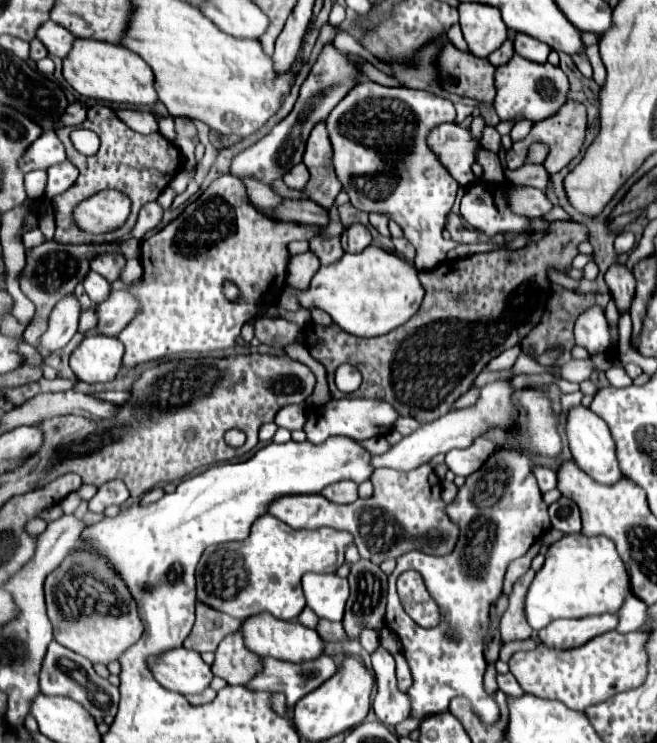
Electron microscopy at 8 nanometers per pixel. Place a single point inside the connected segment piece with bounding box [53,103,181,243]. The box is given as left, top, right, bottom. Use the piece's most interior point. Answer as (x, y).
(141, 167)

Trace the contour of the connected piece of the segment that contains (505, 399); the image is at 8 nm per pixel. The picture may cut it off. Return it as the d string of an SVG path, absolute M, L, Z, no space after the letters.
M513 377L487 383L479 391L479 399L475 405L465 407L465 409L453 409L453 411L449 411L449 415L435 419L433 423L421 425L415 433L411 433L409 437L403 437L401 443L397 443L389 453L385 453L381 457L371 457L371 465L373 467L391 467L391 469L399 469L399 471L411 471L411 469L419 467L421 463L429 463L435 455L451 451L453 447L459 447L459 449L469 447L469 443L473 443L473 439L481 437L489 429L505 431L505 427L509 427L509 423L513 423L513 415L517 415L517 407L513 407L515 389L511 385L511 379Z

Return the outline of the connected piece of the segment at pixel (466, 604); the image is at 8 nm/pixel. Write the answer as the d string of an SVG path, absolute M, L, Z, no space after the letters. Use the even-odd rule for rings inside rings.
M503 447L491 455L479 471L467 477L455 501L445 507L445 513L461 531L457 547L445 557L409 551L397 559L395 571L388 576L385 620L387 627L401 639L413 673L413 685L409 689L413 717L443 713L449 701L461 695L471 701L475 713L485 723L495 723L499 707L483 689L483 675L487 669L483 647L489 633L489 611L501 595L507 565L523 557L535 539L551 529L547 505L531 473L531 457L519 449ZM407 569L421 573L425 587L429 587L429 595L439 605L441 621L437 627L419 627L405 613L395 591L395 575Z

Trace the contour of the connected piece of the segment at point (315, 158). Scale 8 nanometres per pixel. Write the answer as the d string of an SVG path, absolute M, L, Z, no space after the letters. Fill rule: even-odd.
M319 123L309 141L307 141L307 151L303 157L303 163L309 169L309 183L303 187L305 195L309 195L311 201L317 205L325 207L327 211L335 203L335 197L341 191L341 183L337 183L337 177L333 175L333 165L331 165L331 143L327 137L325 123Z

